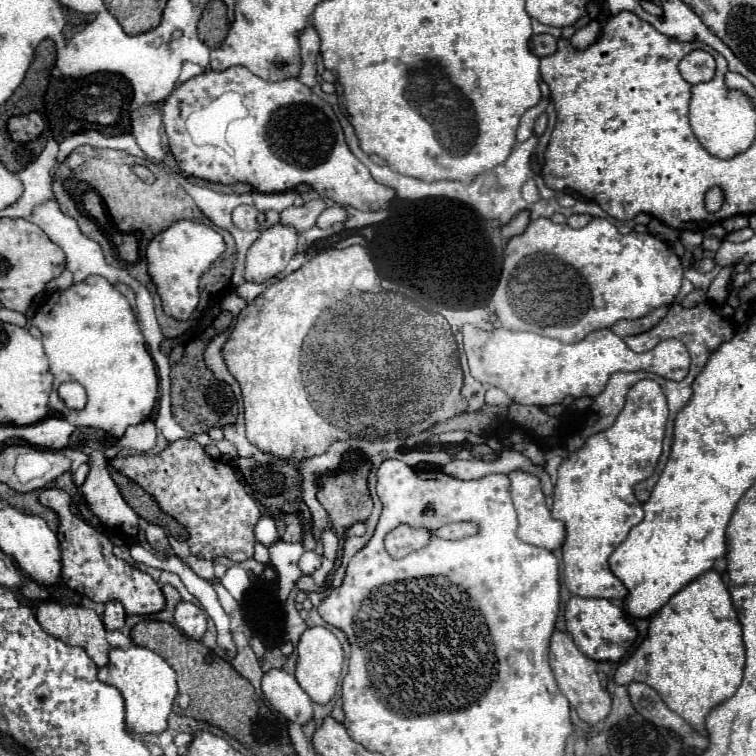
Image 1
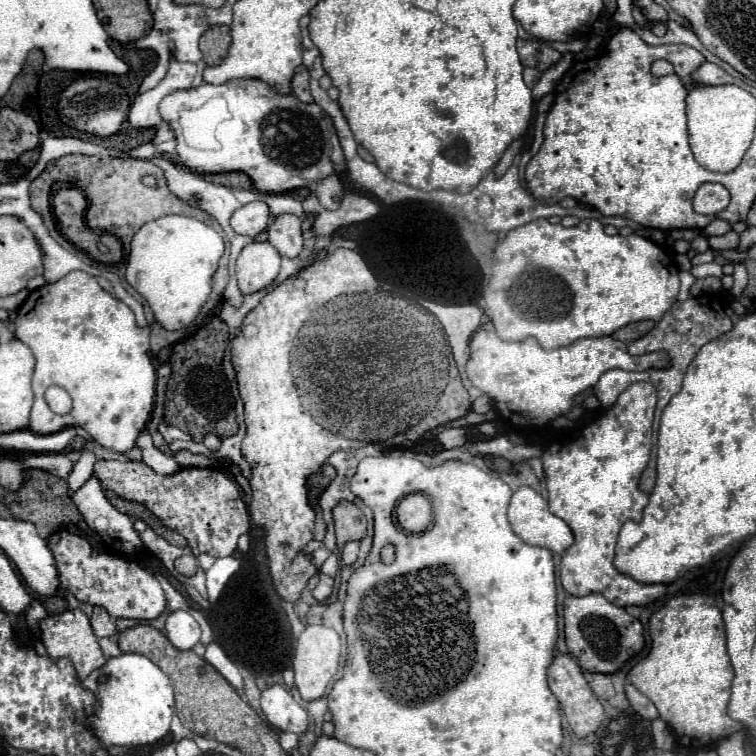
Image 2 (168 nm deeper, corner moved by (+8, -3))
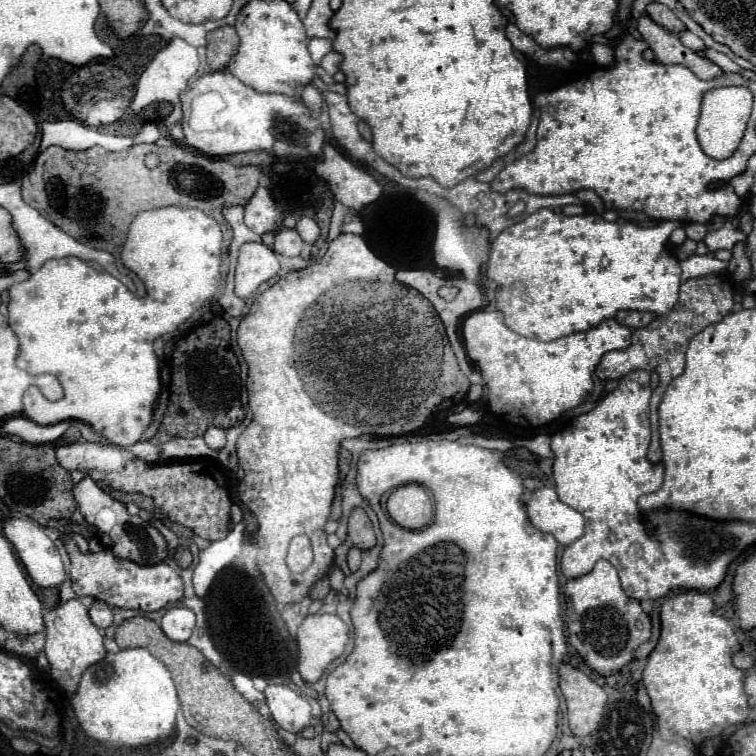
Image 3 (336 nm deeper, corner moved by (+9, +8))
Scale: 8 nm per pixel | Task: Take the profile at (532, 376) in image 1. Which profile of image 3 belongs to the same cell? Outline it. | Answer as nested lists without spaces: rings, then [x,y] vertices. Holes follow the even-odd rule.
[[[478,310],[464,320],[462,334],[466,354],[480,368],[488,388],[490,410],[512,424],[530,422],[534,426],[544,426],[562,412],[578,406],[584,394],[594,390],[592,374],[600,358],[612,350],[626,350],[632,330],[610,318],[586,332],[576,332],[554,342],[540,342],[536,338],[518,336],[506,328],[498,310]]]

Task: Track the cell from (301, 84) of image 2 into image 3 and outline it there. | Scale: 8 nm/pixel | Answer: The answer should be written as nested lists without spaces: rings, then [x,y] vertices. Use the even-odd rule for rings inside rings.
[[[304,86],[302,88],[302,102],[314,112],[314,116],[320,114],[320,108],[322,108],[322,94],[314,88],[314,86]]]

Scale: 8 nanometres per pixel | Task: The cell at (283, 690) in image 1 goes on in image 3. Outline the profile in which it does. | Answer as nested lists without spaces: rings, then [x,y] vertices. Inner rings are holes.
[[[270,684],[264,690],[264,696],[270,714],[280,728],[298,734],[302,728],[310,726],[310,704],[302,694],[290,690],[284,684]]]

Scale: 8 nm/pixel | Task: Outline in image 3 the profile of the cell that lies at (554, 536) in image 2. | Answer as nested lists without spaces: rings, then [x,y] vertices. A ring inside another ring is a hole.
[[[542,486],[522,494],[528,520],[540,532],[552,534],[562,546],[572,544],[584,534],[584,516],[562,504],[554,488]]]

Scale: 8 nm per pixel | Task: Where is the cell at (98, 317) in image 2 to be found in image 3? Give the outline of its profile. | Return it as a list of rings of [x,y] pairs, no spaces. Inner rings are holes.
[[[154,208],[154,210],[146,210],[146,212],[140,212],[132,224],[130,224],[130,230],[128,230],[128,240],[124,244],[124,250],[122,250],[122,262],[128,270],[132,270],[144,284],[146,284],[146,298],[138,298],[134,296],[132,292],[128,292],[128,288],[116,280],[114,276],[106,274],[106,272],[98,272],[94,270],[92,266],[88,266],[84,260],[80,258],[62,258],[62,260],[48,260],[38,272],[34,272],[26,282],[20,282],[20,284],[14,284],[10,288],[10,302],[8,302],[8,318],[10,318],[10,326],[12,330],[16,332],[18,340],[20,340],[20,354],[18,354],[18,368],[26,370],[28,374],[54,374],[62,386],[64,386],[64,398],[58,400],[58,402],[50,402],[50,400],[44,400],[42,392],[38,388],[28,388],[26,390],[26,396],[24,396],[24,416],[34,420],[36,424],[58,424],[62,420],[82,420],[86,424],[90,424],[96,432],[100,432],[106,440],[110,440],[112,444],[118,444],[118,446],[134,446],[140,438],[142,438],[142,432],[148,428],[150,420],[152,420],[152,408],[154,408],[154,402],[158,398],[161,390],[160,380],[160,362],[152,350],[152,340],[166,334],[166,332],[172,332],[176,330],[182,322],[186,322],[208,298],[212,298],[218,290],[218,284],[220,284],[220,254],[222,254],[222,232],[220,232],[220,226],[218,222],[212,218],[212,216],[206,216],[202,210],[196,210],[196,208]]]

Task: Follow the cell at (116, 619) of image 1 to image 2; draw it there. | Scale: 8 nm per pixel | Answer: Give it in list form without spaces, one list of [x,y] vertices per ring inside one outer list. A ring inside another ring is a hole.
[[[93,607],[91,627],[93,627],[97,637],[111,637],[111,635],[115,635],[115,623],[113,623],[111,615],[103,607]]]

